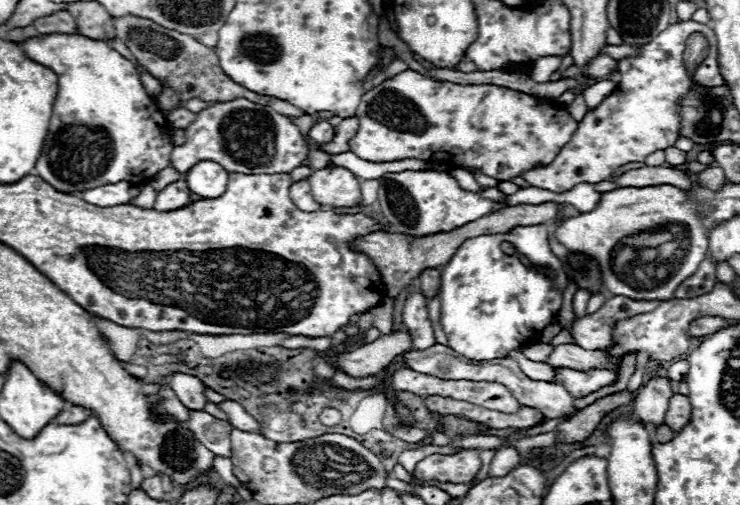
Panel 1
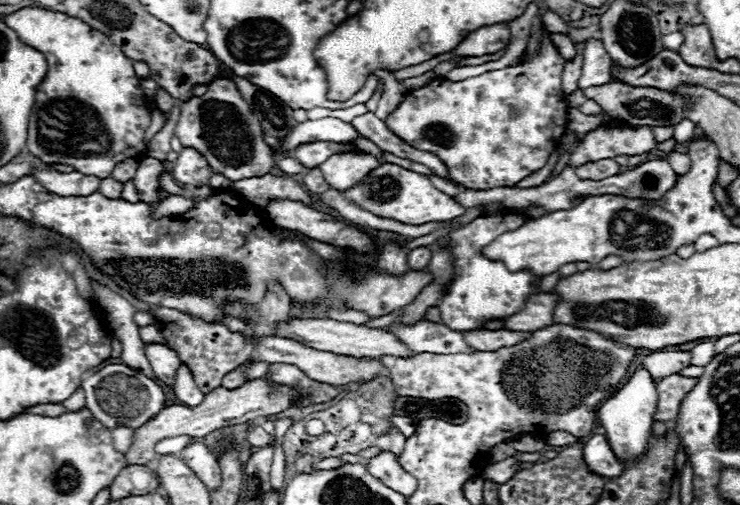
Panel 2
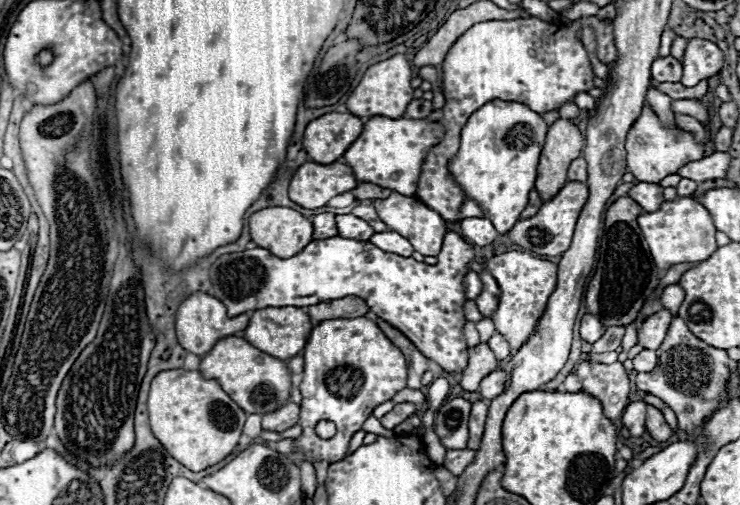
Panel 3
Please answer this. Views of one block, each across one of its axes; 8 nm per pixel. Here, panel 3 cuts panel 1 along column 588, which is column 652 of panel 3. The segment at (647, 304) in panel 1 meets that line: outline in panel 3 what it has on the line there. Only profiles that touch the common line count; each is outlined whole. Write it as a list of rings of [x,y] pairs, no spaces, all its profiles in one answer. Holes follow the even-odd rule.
[[[660,310],[652,316],[648,316],[638,330],[638,344],[642,344],[648,350],[658,350],[666,338],[666,330],[672,322],[672,314],[668,310]]]

